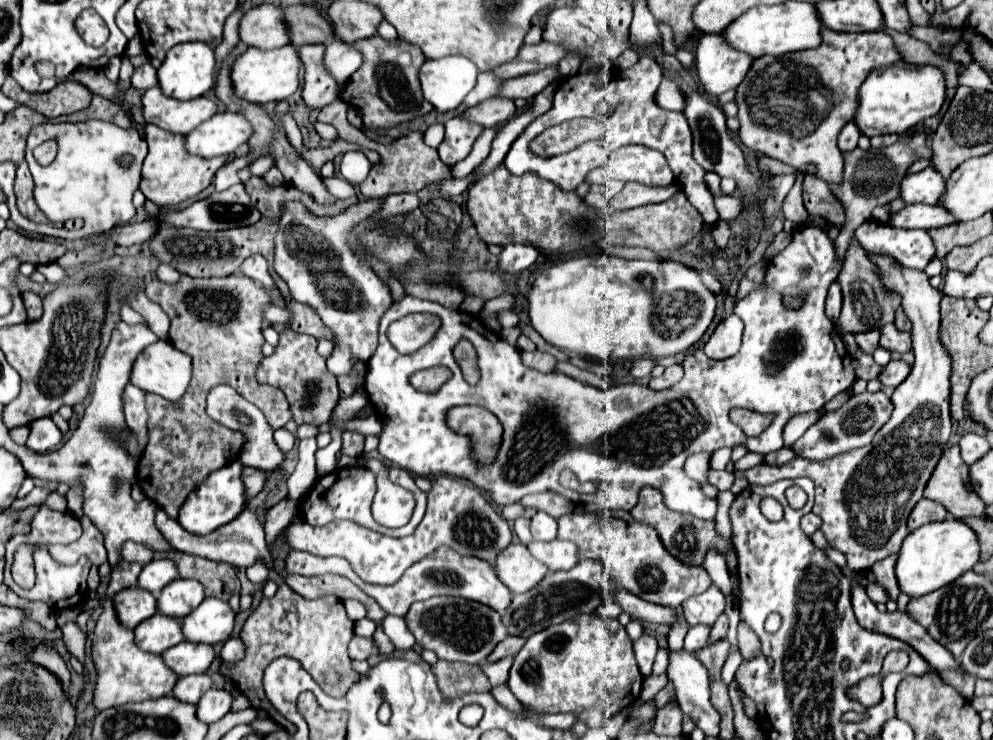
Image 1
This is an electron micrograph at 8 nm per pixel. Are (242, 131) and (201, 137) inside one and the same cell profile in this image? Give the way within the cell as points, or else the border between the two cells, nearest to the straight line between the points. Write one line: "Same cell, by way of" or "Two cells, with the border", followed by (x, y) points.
Same cell, by way of (222, 137)

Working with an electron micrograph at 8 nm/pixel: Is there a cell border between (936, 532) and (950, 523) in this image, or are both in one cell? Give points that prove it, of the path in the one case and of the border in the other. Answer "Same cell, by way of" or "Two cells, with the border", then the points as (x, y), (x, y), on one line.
Same cell, by way of (943, 526)

